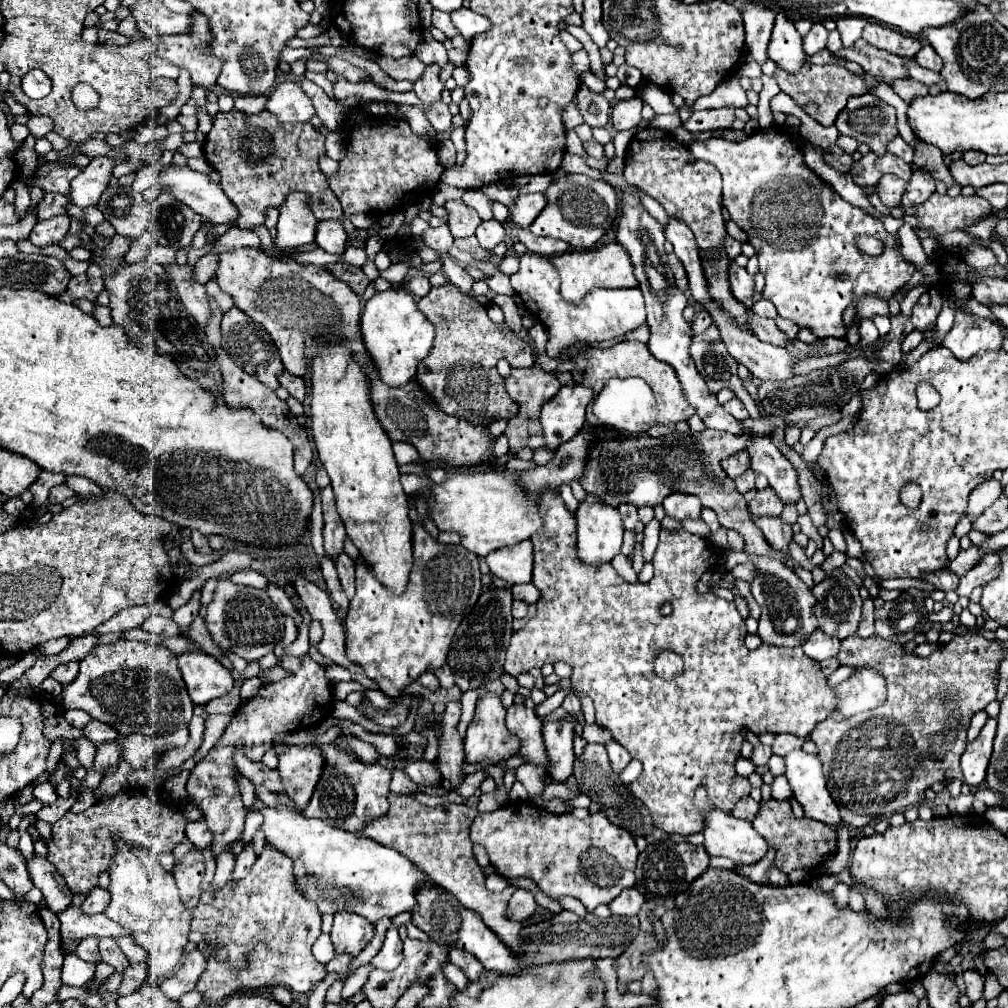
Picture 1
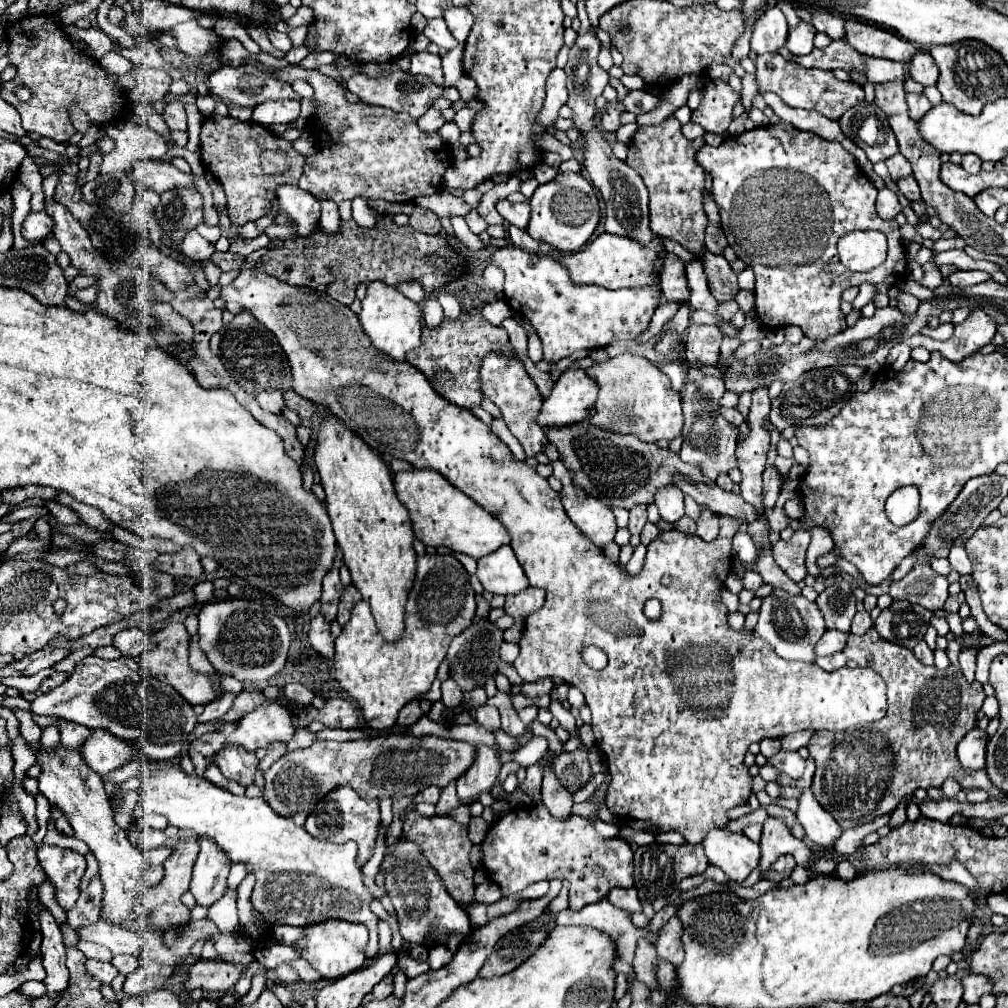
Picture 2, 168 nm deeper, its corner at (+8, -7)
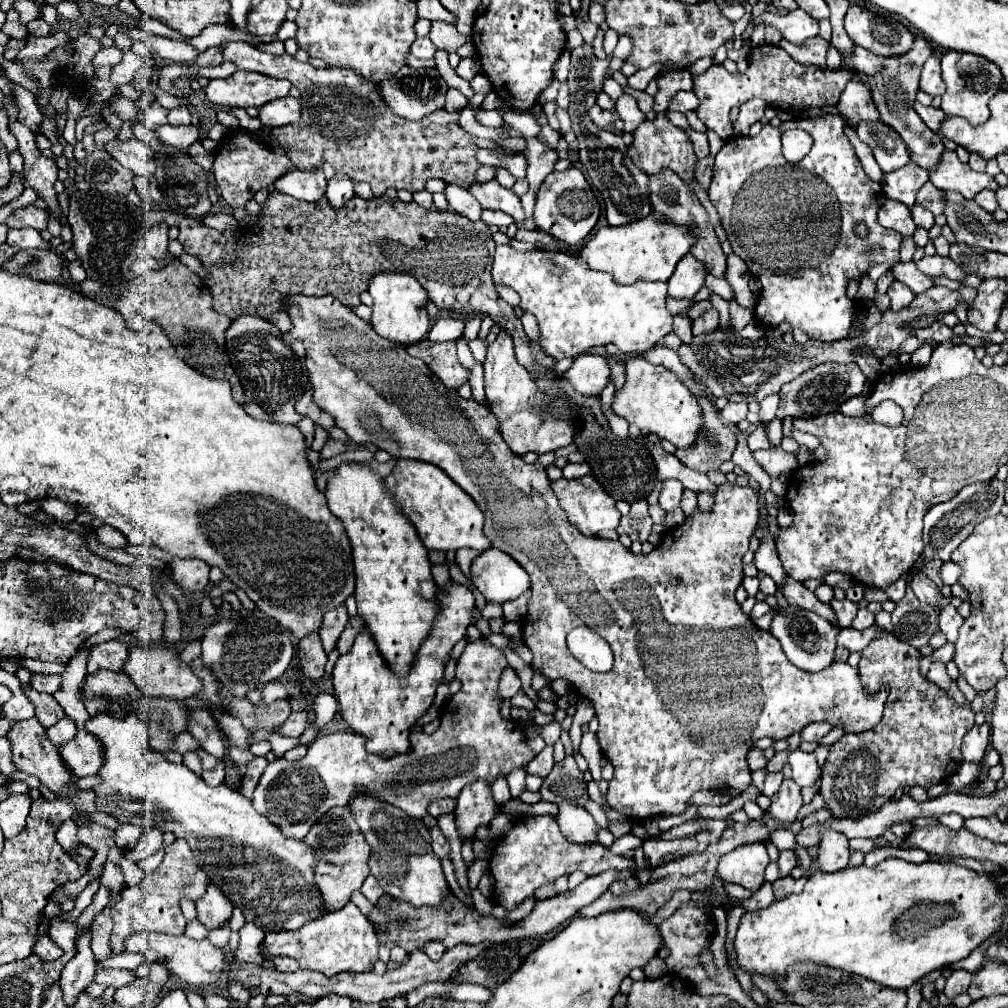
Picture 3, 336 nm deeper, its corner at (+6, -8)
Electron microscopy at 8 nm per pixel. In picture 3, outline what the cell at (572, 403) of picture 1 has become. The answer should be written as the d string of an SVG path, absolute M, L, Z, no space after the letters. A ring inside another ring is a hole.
M582 354L566 370L564 380L568 380L578 394L598 396L608 384L608 376L610 376L610 366L606 358Z

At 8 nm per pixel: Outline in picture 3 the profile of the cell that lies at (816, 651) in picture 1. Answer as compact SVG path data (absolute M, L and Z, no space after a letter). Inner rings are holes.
M876 626L866 628L866 630L854 630L854 628L844 628L838 632L838 646L844 646L850 652L860 652L872 638L876 638Z

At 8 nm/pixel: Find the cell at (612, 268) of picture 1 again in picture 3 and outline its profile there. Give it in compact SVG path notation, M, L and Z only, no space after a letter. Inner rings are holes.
M652 216L632 222L626 226L604 226L596 232L594 238L586 242L580 250L580 258L592 270L602 270L614 276L618 284L634 284L638 280L662 280L666 282L678 260L690 252L694 244L694 236L682 226L656 222Z

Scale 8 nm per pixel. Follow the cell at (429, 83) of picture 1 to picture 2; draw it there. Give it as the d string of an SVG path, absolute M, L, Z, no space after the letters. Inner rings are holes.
M428 51L424 53L414 53L412 55L412 65L410 65L410 73L418 75L418 73L424 73L424 75L430 75L430 79L434 79L434 83L442 85L442 65L440 65L440 57L438 55L432 55Z

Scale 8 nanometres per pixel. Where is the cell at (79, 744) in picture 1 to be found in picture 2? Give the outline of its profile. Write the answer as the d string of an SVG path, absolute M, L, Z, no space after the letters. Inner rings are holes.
M48 725L48 727L42 727L42 739L40 739L42 747L46 751L52 751L54 747L58 747L58 729L56 725Z

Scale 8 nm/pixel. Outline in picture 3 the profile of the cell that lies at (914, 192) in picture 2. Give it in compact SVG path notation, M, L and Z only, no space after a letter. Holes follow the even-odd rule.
M928 182L916 194L916 204L928 208L934 216L938 216L938 214L942 214L942 200L940 198L942 198L942 190L938 190L932 182Z

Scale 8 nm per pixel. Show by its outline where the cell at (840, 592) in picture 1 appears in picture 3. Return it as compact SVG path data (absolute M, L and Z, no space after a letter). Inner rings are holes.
M848 598L844 600L830 600L830 608L834 610L836 614L836 624L838 628L848 628L852 626L852 620L856 618L856 612L858 612L858 606L854 602L850 602Z

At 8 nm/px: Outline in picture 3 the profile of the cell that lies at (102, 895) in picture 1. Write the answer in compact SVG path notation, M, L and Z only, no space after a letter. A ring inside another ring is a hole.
M86 926L78 932L76 956L64 966L64 972L60 976L64 1000L68 1006L72 1006L76 1002L76 996L94 980L96 960L94 960L90 942L92 942L92 930L90 926Z

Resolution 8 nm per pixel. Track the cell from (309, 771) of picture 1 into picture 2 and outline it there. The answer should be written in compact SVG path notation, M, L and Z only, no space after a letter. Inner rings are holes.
M406 729L386 733L386 737L376 735L344 743L316 741L308 749L286 753L264 773L264 799L278 815L292 819L298 827L302 827L316 803L342 785L352 787L362 799L414 797L418 791L430 785L440 789L450 785L470 769L474 757L476 749L468 743L434 735L416 737Z

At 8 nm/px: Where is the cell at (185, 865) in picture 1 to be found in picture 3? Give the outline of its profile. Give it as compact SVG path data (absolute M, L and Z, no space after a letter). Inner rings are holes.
M174 840L166 848L166 856L162 864L148 874L138 886L126 886L120 892L120 902L114 906L114 930L112 930L112 940L110 946L114 954L120 954L122 950L122 940L124 936L130 936L134 932L162 932L162 934L184 934L184 916L180 912L180 900L190 898L198 900L204 894L204 888L208 884L206 872L196 864L192 850L188 848L186 840ZM140 894L140 896L138 896ZM138 898L140 898L140 910L138 910Z

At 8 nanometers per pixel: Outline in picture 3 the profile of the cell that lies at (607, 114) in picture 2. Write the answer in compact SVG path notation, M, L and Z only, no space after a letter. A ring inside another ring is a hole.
M592 106L588 114L590 114L592 122L594 122L598 128L604 128L604 130L606 130L606 128L612 124L612 118L610 118L612 114L610 114L608 110L602 110L600 106Z

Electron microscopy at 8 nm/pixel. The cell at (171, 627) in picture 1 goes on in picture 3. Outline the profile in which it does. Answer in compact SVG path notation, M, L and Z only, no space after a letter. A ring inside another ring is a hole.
M108 640L102 644L96 644L92 648L92 654L88 658L88 674L108 668L108 670L122 670L128 660L128 646L120 640Z

